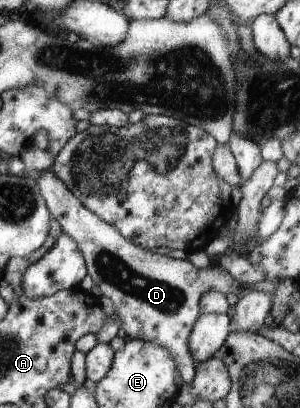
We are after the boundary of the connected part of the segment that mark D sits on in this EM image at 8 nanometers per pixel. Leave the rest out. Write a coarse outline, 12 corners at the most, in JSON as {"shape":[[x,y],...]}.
{"shape":[[52,170],[36,183],[127,336],[171,351],[180,384],[202,296],[223,268],[134,245]]}

